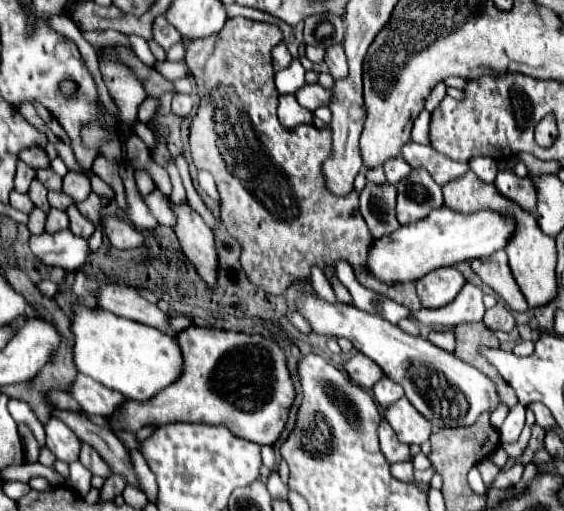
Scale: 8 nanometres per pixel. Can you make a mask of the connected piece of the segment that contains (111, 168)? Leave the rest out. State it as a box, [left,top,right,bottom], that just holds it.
[92,157,127,214]

